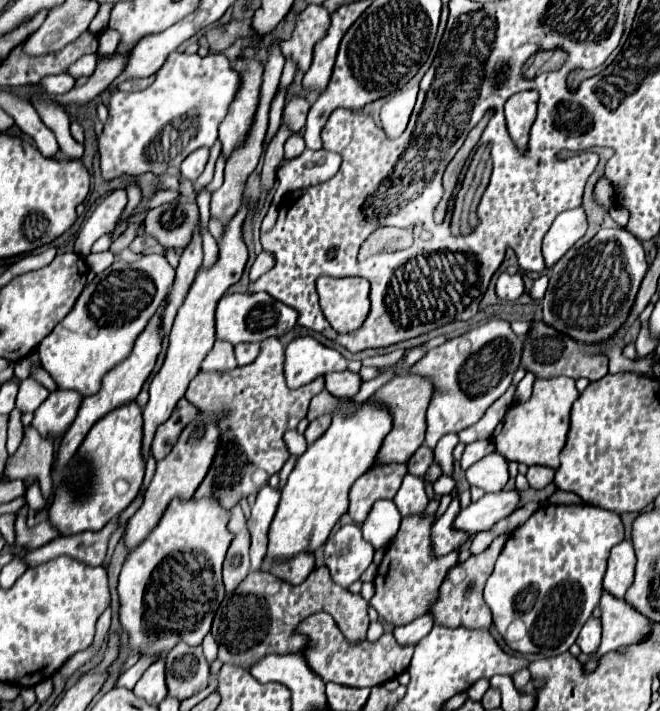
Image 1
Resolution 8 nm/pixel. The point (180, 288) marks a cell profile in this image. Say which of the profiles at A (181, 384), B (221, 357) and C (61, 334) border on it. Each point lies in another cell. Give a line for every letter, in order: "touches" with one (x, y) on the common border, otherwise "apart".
A: touches (182, 302)
B: apart
C: touches (170, 287)

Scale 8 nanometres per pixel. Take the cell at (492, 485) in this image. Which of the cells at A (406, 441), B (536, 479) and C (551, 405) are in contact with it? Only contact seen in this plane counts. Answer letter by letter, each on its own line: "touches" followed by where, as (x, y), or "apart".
A: apart
B: apart
C: touches (503, 455)

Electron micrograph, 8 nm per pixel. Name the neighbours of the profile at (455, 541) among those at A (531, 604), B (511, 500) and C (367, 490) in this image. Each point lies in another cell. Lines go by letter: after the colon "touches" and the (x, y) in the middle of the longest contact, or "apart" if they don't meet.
A: apart
B: touches (457, 528)
C: apart

